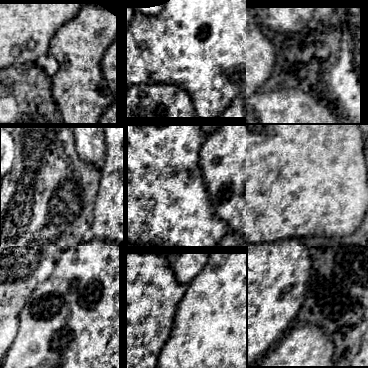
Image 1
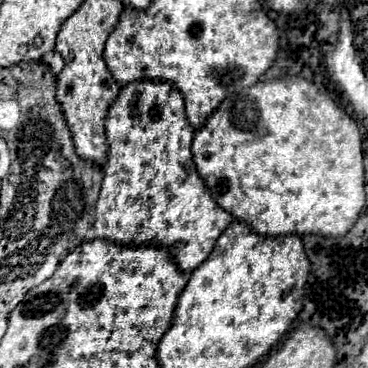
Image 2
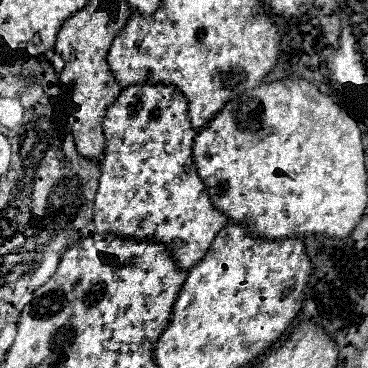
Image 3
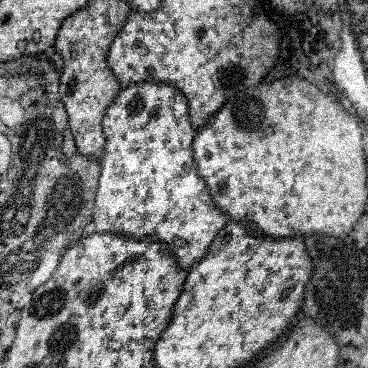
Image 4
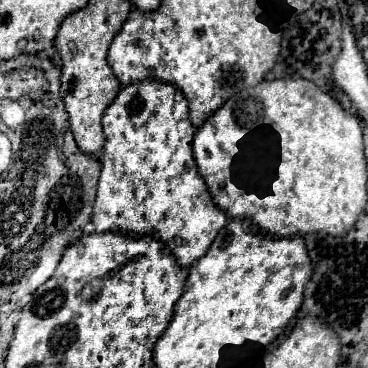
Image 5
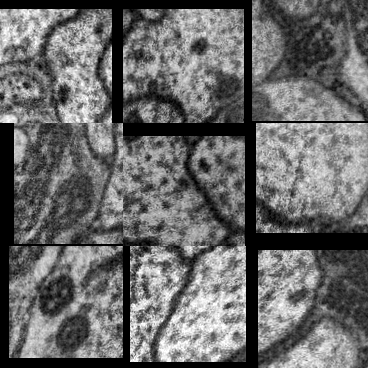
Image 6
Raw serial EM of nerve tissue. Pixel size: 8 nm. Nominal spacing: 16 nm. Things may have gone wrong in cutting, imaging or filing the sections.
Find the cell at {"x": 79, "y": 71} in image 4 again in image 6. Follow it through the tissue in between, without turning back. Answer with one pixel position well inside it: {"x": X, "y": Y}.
{"x": 79, "y": 95}

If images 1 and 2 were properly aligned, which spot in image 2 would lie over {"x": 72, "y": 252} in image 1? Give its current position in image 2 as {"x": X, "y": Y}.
{"x": 76, "y": 256}

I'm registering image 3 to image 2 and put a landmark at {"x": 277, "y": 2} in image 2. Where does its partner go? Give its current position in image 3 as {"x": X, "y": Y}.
{"x": 278, "y": 6}

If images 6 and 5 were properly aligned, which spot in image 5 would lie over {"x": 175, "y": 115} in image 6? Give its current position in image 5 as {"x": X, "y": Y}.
{"x": 179, "y": 98}

